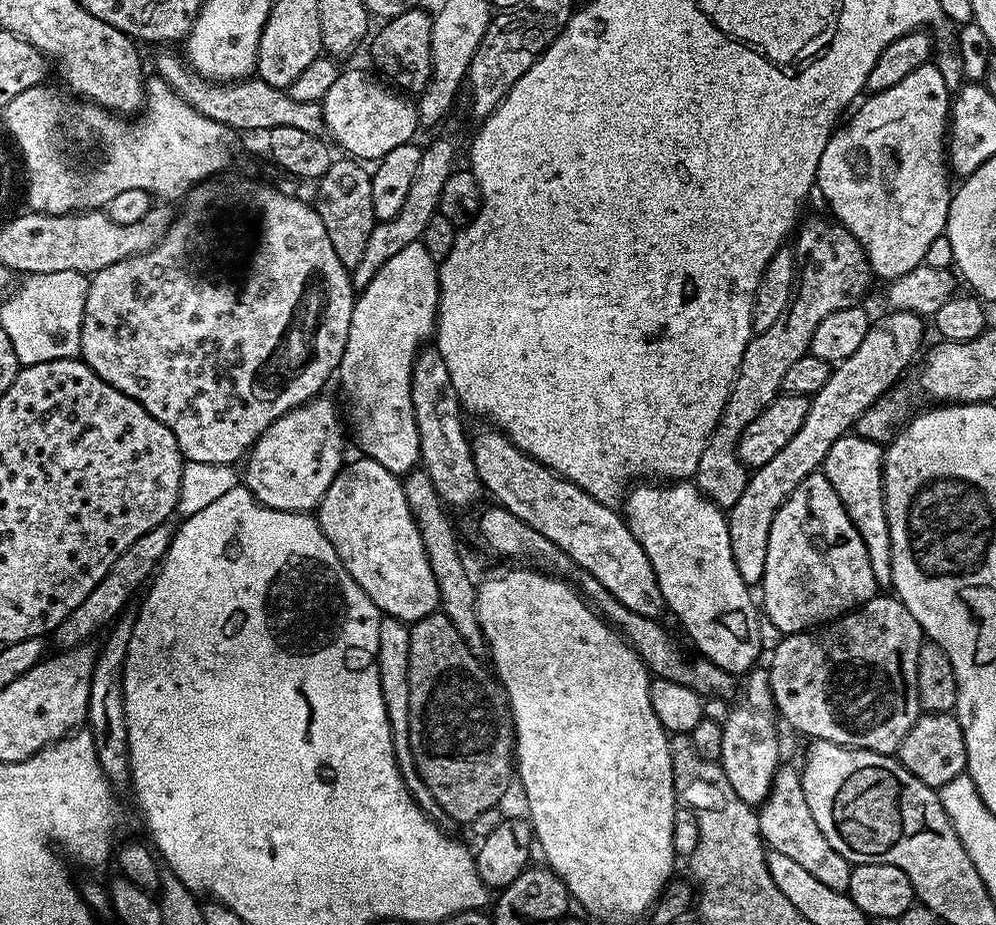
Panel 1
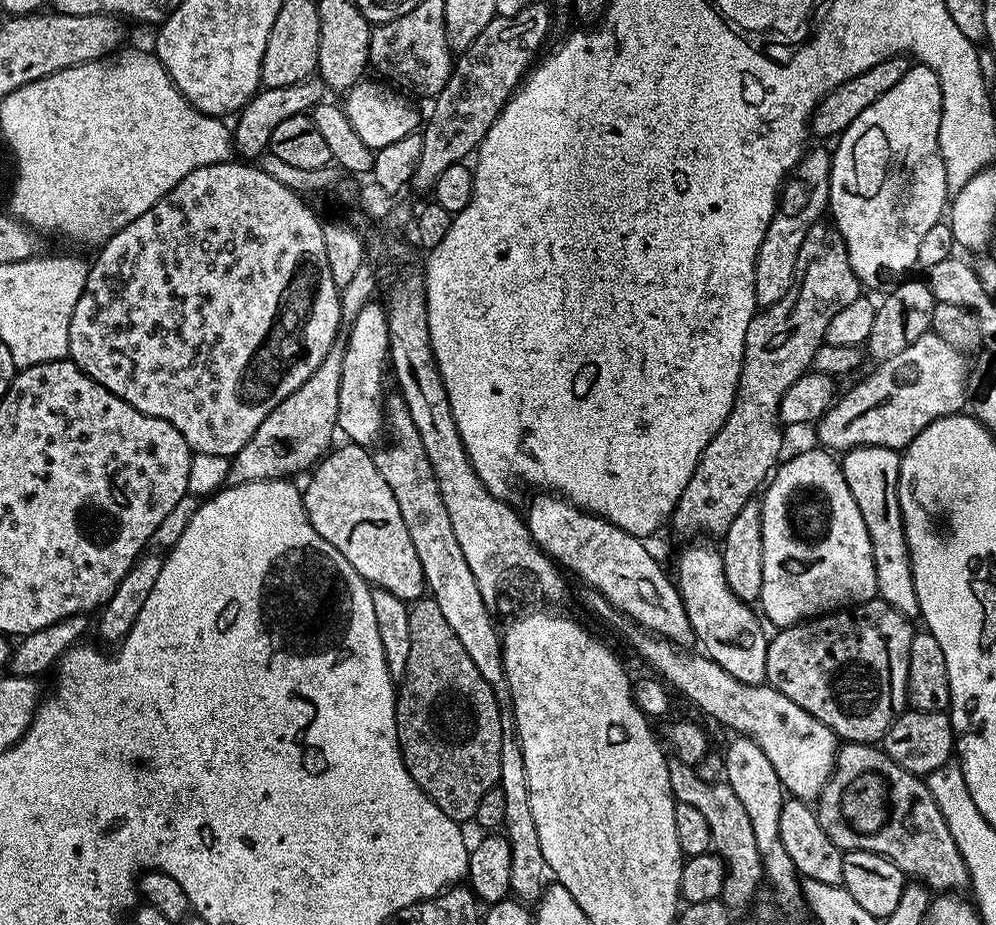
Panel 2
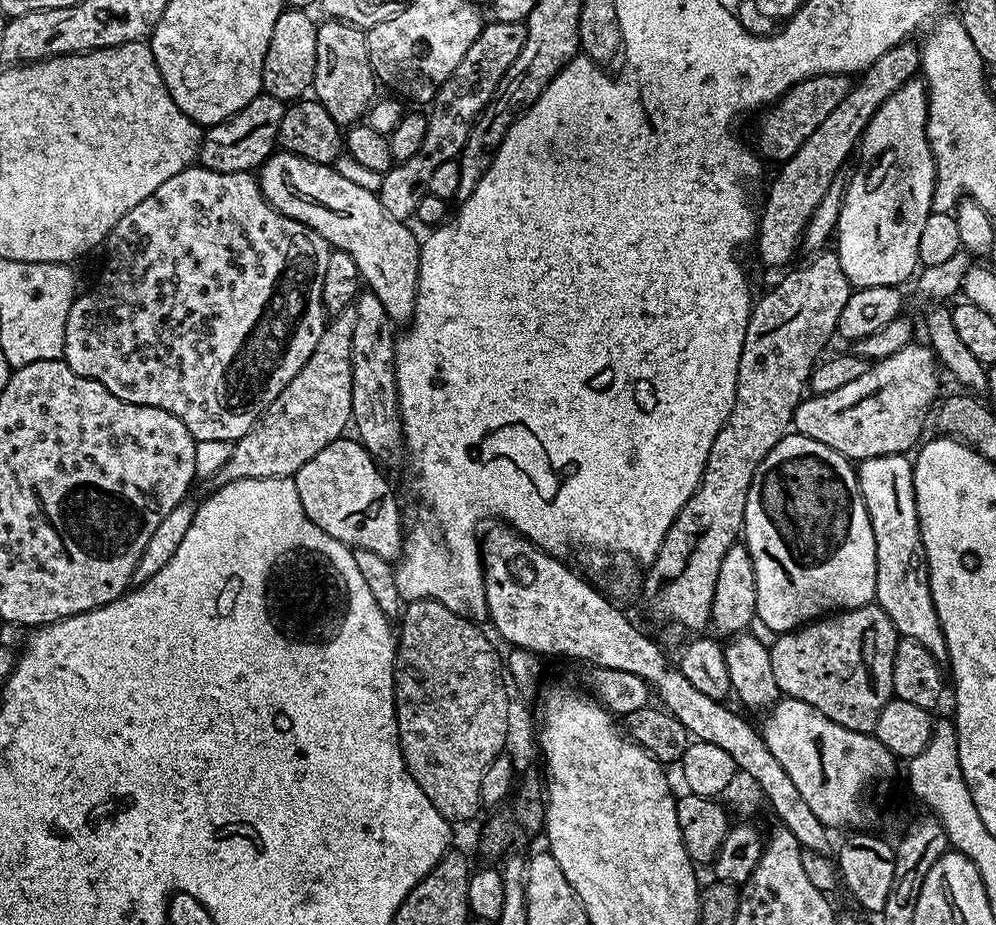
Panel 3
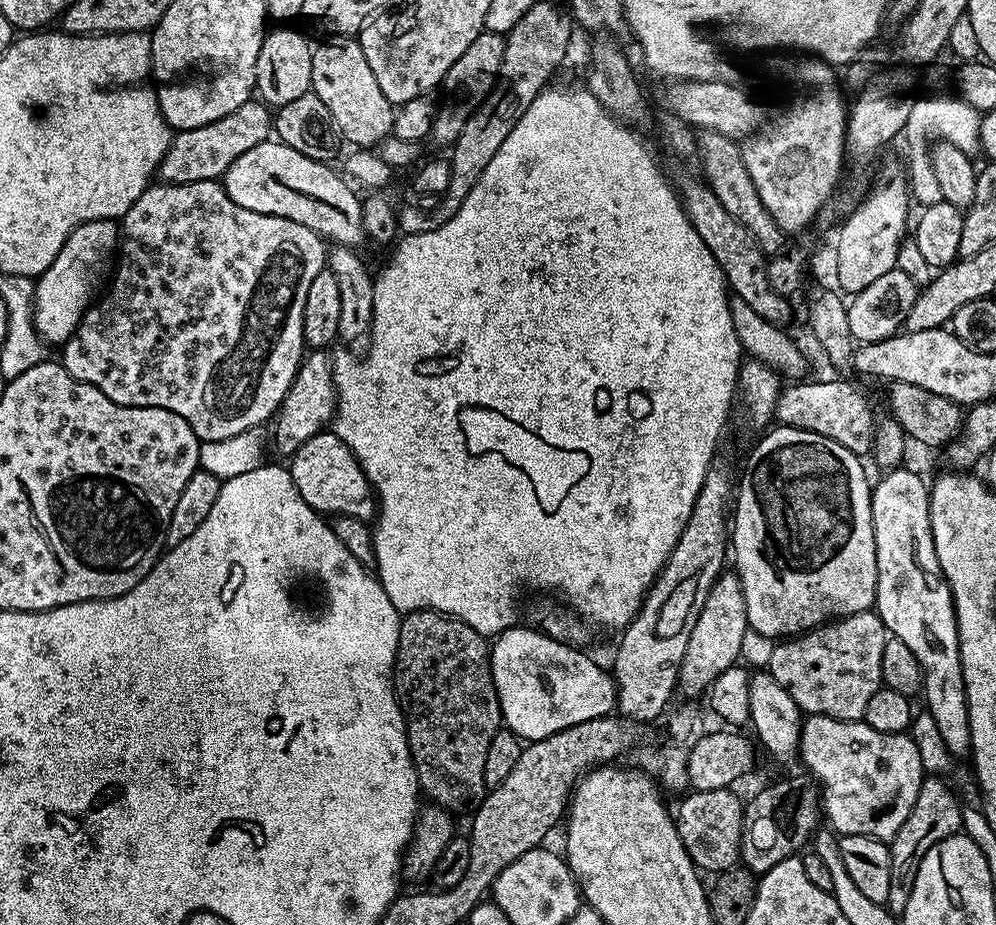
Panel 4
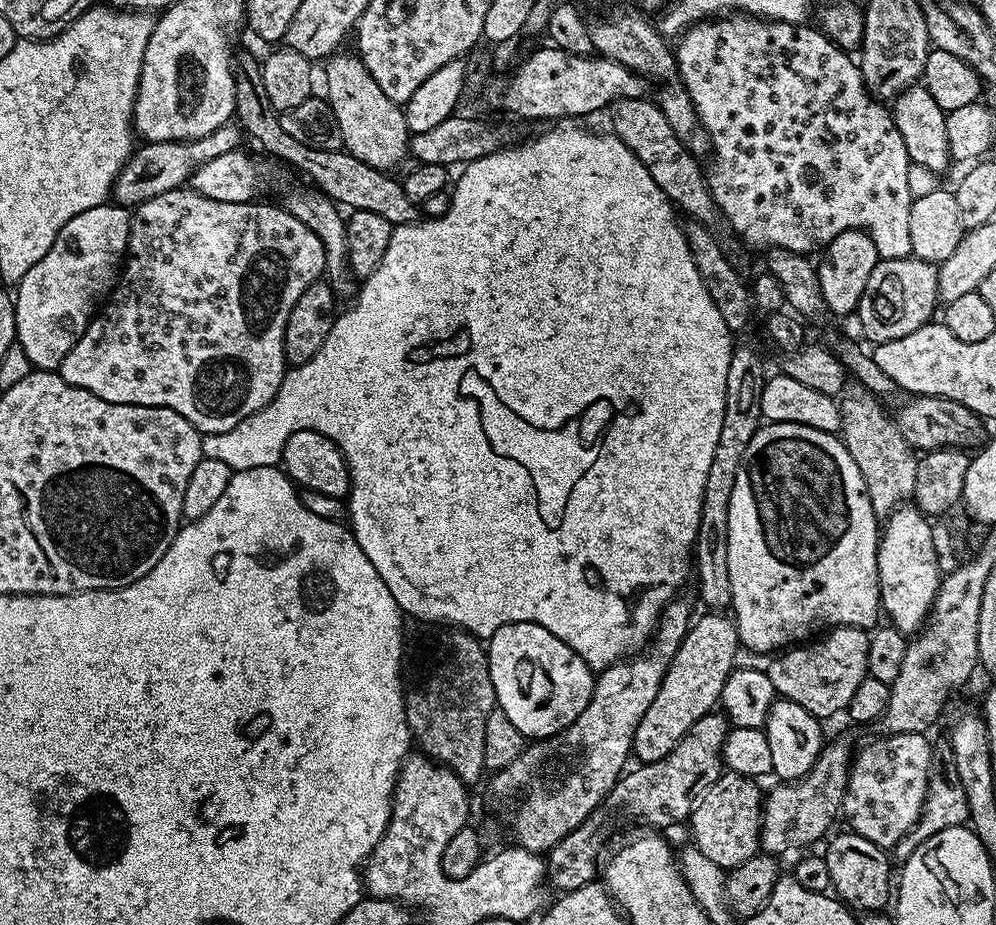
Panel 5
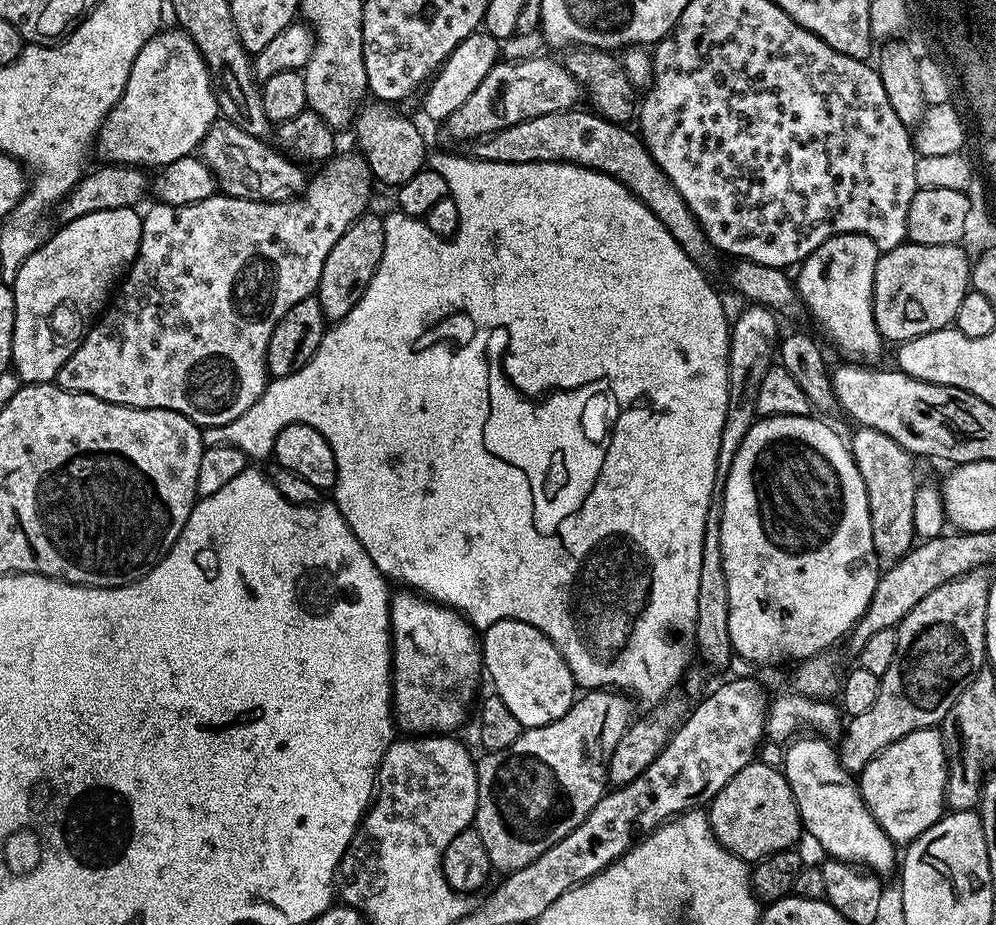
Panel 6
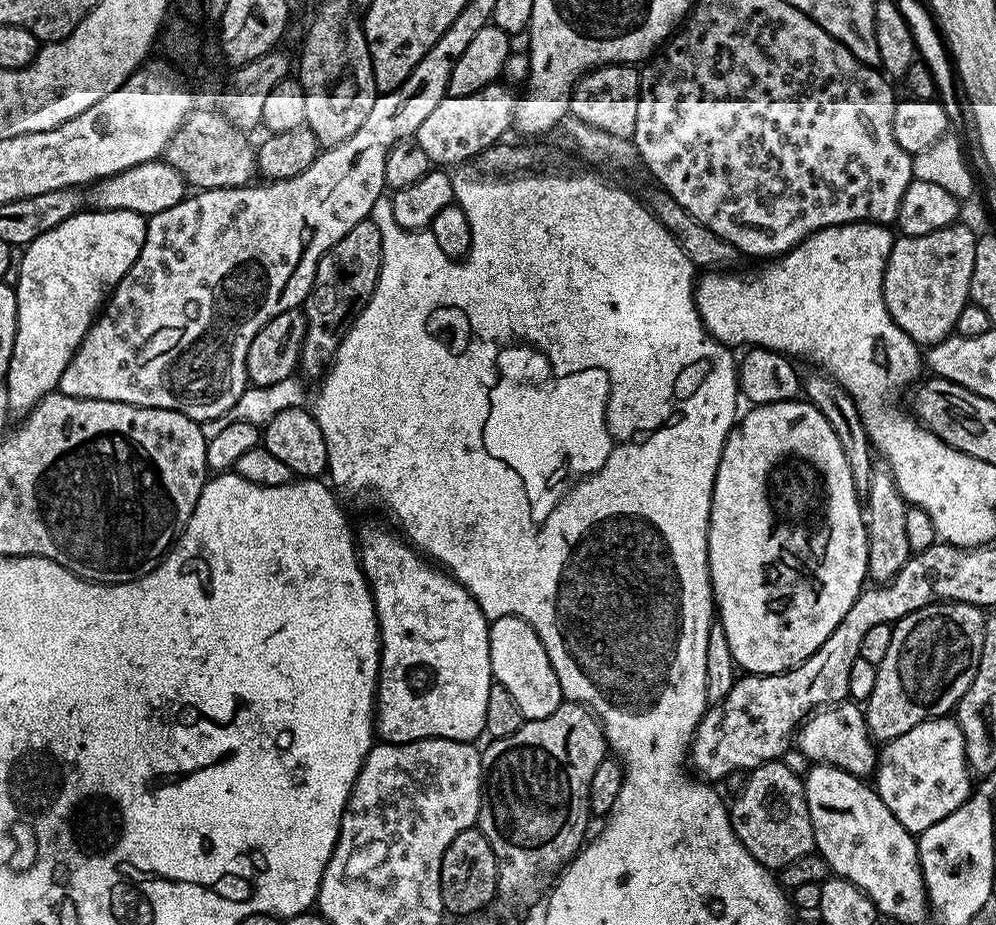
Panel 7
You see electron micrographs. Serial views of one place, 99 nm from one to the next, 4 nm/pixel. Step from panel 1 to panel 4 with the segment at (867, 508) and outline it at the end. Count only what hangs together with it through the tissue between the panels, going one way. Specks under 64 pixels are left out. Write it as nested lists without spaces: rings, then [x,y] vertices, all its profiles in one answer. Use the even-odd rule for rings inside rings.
[[[905,466],[885,471],[880,481],[872,484],[872,525],[876,543],[876,602],[874,611],[882,618],[884,627],[896,636],[918,658],[924,671],[922,685],[923,707],[934,718],[942,734],[942,742],[948,744],[948,752],[954,758],[967,757],[972,751],[968,698],[970,689],[966,683],[964,667],[960,661],[960,630],[956,626],[956,606],[952,591],[942,574],[938,554],[934,550],[934,538],[930,526],[929,485],[916,472]]]

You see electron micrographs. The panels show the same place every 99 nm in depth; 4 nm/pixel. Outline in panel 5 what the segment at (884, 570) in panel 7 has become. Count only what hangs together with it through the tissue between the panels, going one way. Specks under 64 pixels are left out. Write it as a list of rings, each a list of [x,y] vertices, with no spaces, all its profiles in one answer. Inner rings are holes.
[[[855,382],[844,385],[838,397],[842,413],[842,439],[854,466],[866,482],[870,506],[877,518],[887,518],[894,509],[912,500],[917,453],[900,433],[895,419],[880,409],[881,401],[866,386]]]

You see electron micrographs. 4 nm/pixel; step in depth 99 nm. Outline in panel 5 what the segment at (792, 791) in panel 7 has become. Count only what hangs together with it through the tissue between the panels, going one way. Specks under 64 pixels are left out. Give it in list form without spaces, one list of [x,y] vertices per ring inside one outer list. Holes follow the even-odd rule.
[[[725,771],[702,794],[702,798],[692,807],[690,825],[692,824],[691,843],[699,848],[710,862],[718,867],[731,870],[742,866],[744,862],[761,851],[760,820],[764,816],[762,807],[762,788],[755,779],[740,776],[736,772]]]

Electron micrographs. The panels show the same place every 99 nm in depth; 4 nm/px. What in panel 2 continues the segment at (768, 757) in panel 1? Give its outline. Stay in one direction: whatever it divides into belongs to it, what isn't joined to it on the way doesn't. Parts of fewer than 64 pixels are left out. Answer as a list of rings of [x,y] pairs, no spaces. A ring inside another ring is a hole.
[[[743,734],[737,735],[735,739],[736,741],[729,746],[728,753],[723,753],[722,756],[726,783],[738,794],[738,799],[747,811],[751,825],[754,826],[755,841],[761,854],[761,862],[764,864],[764,880],[767,887],[772,887],[773,898],[784,908],[790,907],[791,904],[799,905],[802,900],[802,877],[797,872],[794,862],[790,862],[790,854],[786,854],[786,846],[782,846],[780,833],[785,790],[780,785],[778,774],[774,774],[774,766],[770,766],[770,758],[762,754],[762,750],[754,741]]]

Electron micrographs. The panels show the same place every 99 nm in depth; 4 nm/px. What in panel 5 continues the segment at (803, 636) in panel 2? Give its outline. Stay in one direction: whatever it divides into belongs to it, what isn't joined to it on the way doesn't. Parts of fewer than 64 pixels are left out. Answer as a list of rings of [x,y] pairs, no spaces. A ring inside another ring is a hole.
[[[837,626],[811,642],[781,651],[775,657],[777,660],[766,668],[775,695],[798,702],[802,710],[810,710],[810,714],[818,718],[832,716],[835,712],[843,713],[850,698],[854,698],[858,686],[862,686],[864,677],[868,675],[868,637],[865,629]]]

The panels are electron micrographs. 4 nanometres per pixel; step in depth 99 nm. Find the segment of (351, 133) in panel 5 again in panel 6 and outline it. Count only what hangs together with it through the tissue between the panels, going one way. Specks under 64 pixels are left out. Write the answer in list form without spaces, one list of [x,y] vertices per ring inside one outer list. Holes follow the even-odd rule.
[[[388,102],[365,103],[356,113],[354,129],[356,140],[360,143],[359,155],[368,163],[368,170],[373,181],[389,184],[392,190],[410,182],[414,174],[426,167],[424,160],[424,136],[420,128],[412,120],[407,120],[400,112],[395,112]],[[368,104],[368,105],[367,105]]]

